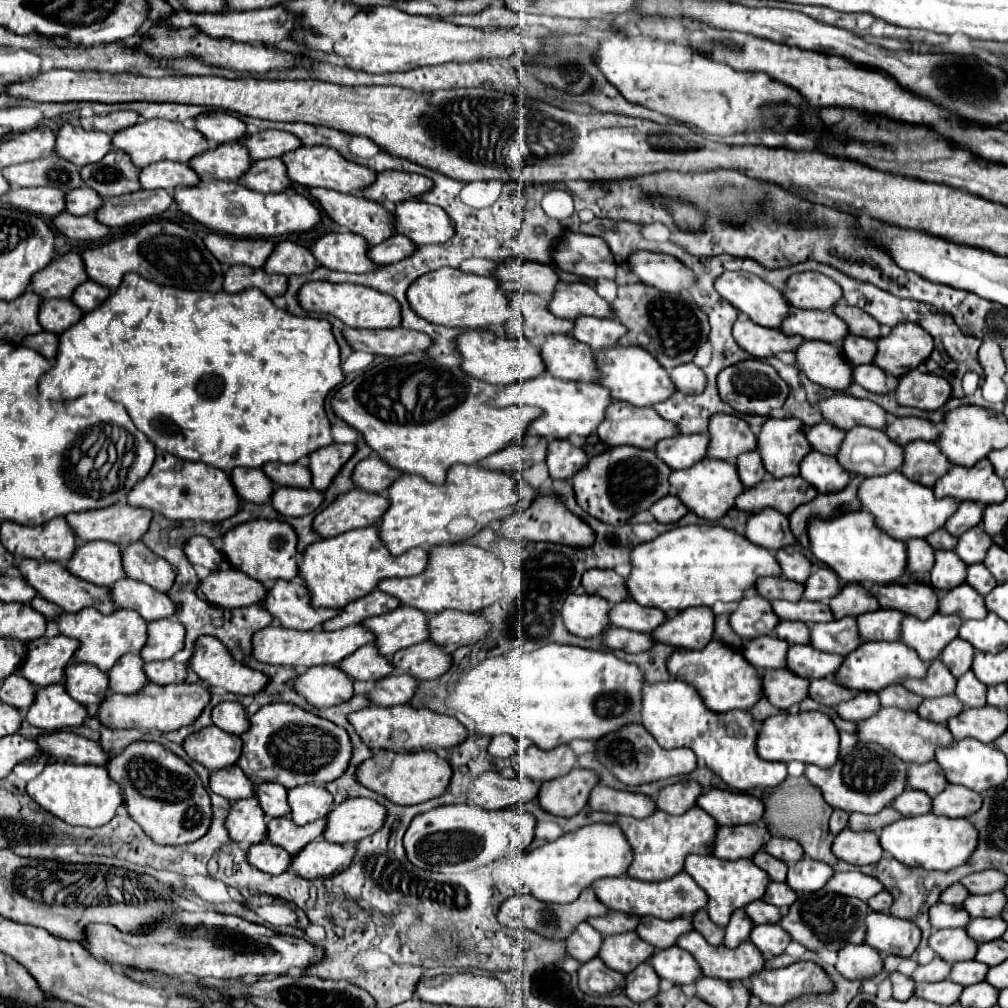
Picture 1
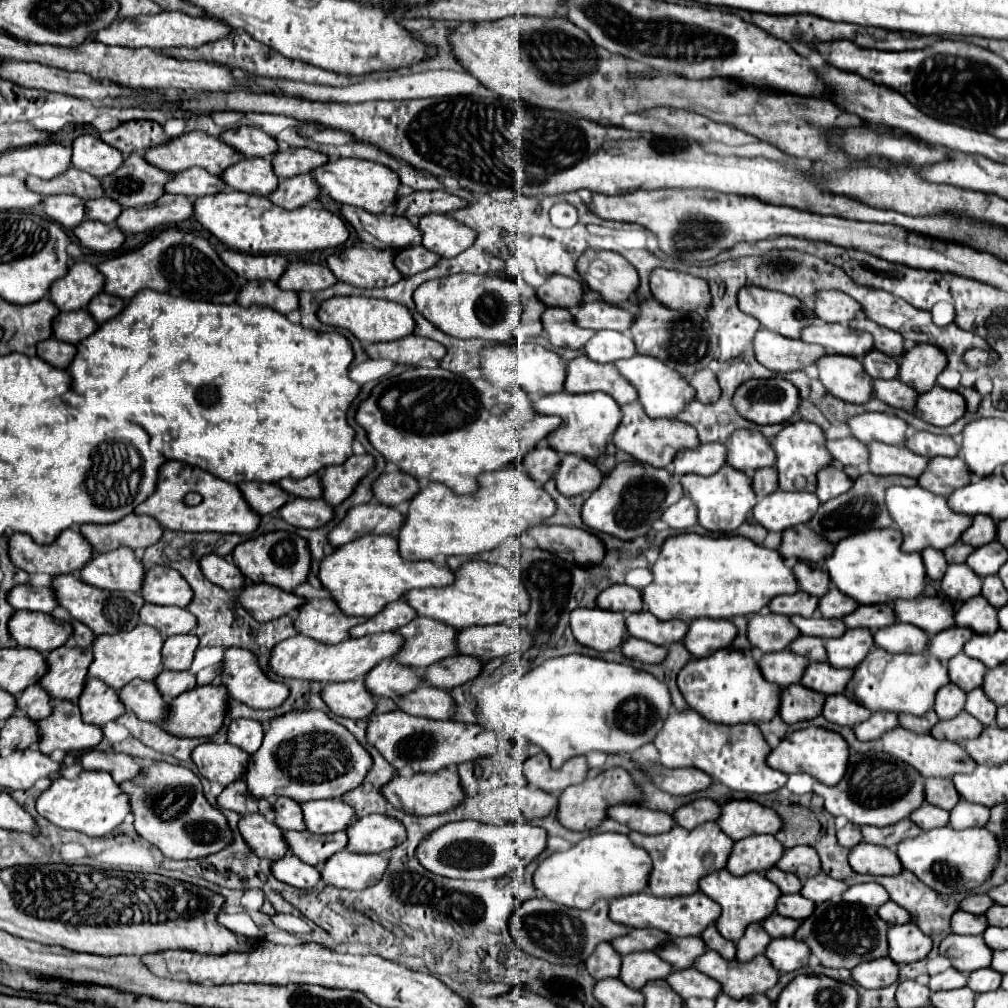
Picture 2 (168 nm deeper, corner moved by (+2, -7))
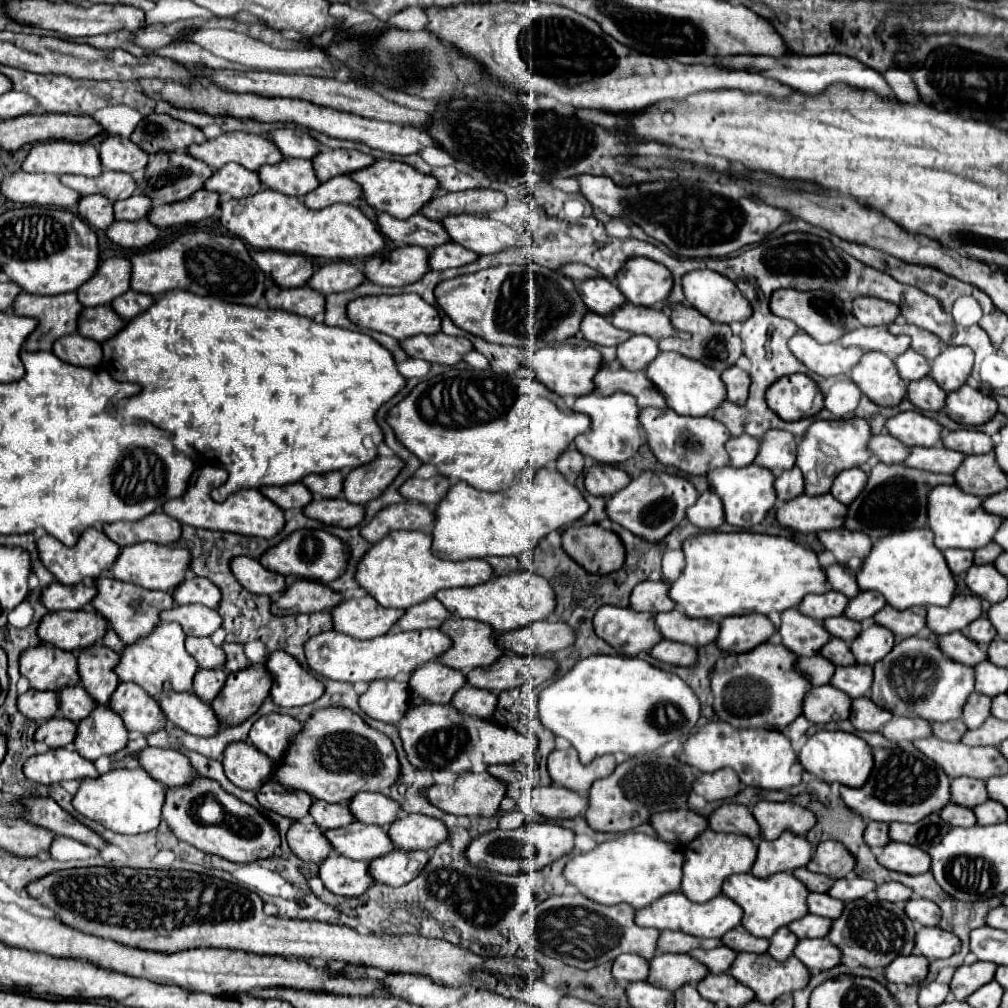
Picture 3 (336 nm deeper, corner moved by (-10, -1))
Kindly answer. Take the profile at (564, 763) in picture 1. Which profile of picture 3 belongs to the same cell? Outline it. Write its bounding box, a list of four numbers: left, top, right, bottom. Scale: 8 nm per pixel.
[547,749,617,795]

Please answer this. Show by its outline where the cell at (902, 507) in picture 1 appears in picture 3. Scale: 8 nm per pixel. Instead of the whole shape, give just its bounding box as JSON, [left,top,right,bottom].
[927,485,1001,551]

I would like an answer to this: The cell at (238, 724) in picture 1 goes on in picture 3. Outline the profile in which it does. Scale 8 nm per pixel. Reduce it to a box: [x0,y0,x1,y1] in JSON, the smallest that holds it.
[249,713,301,761]

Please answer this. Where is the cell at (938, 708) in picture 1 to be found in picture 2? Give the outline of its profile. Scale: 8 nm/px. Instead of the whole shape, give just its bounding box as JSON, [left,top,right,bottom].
[933,713,985,743]

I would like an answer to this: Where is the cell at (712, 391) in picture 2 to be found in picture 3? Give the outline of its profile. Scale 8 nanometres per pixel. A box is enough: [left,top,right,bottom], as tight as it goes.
[721,365,749,405]

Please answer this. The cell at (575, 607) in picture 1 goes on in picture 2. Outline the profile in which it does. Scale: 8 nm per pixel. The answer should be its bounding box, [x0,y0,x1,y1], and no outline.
[571,609,625,651]

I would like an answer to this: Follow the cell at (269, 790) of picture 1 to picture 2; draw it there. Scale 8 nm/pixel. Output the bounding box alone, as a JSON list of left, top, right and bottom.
[275,797,305,831]

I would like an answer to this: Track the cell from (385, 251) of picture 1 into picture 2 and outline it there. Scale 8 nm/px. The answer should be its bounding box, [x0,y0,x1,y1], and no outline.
[395,245,441,275]

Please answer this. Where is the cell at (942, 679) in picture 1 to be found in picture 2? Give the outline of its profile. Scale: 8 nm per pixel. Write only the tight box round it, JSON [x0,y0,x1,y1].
[935,683,965,719]

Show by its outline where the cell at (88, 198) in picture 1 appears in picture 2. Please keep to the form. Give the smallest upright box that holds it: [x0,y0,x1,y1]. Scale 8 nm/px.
[87,197,123,223]

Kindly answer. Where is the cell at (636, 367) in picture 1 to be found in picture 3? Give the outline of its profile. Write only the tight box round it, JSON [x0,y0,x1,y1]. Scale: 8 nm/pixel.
[645,353,725,415]

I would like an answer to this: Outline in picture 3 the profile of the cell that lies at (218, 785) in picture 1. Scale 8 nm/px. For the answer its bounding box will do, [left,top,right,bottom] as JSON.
[257,779,311,819]

